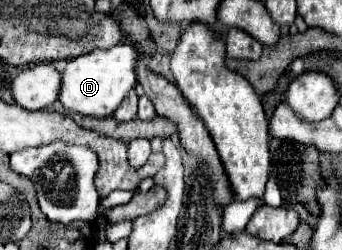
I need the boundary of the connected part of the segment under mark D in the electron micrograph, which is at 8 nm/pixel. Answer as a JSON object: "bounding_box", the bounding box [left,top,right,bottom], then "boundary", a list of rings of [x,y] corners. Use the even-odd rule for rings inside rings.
{"bounding_box":[59,42,139,118],"boundary":[[[121,42],[109,50],[93,50],[73,58],[63,70],[59,102],[77,114],[89,118],[107,118],[123,102],[127,92],[137,86],[135,68],[139,62],[139,48],[131,42]]]}

